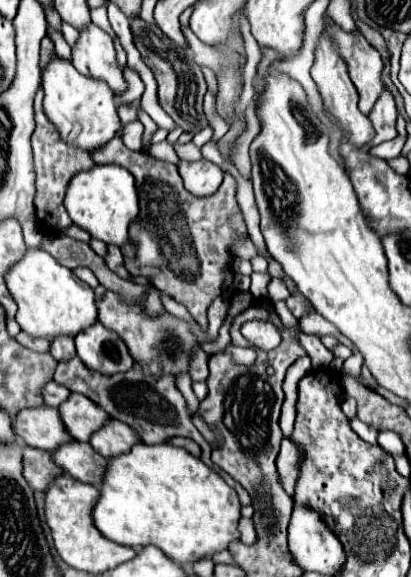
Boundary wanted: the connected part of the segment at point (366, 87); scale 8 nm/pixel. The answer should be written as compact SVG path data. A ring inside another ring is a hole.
M325 16L327 22L327 32L331 40L337 46L339 56L345 60L349 68L349 76L359 92L359 110L363 114L369 114L373 104L383 92L383 80L381 80L381 70L383 62L379 52L365 40L365 36L355 30L355 32L345 32L329 16Z

